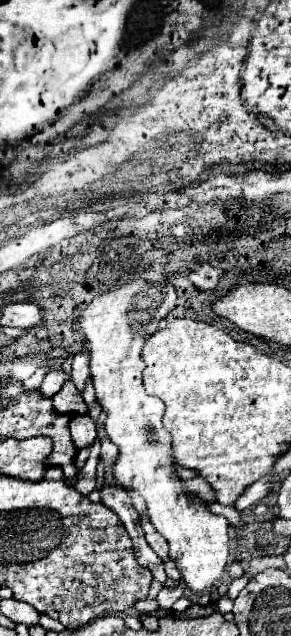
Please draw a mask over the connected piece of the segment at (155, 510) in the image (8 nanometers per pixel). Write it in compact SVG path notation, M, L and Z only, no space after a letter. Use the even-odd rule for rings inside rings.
M133 278L93 298L77 326L89 342L97 400L107 412L104 429L109 440L121 450L115 464L115 478L145 498L151 524L169 542L169 556L177 562L185 586L193 592L203 592L211 590L223 578L229 558L229 522L223 516L211 514L201 498L189 498L179 490L181 480L171 460L171 436L163 425L165 405L158 397L145 394L139 384L145 366L141 348L147 340L147 326L159 324L177 306L177 292L173 294L175 284L169 278L167 284L173 288L159 290L159 278ZM147 290L151 290L151 298L147 298Z

